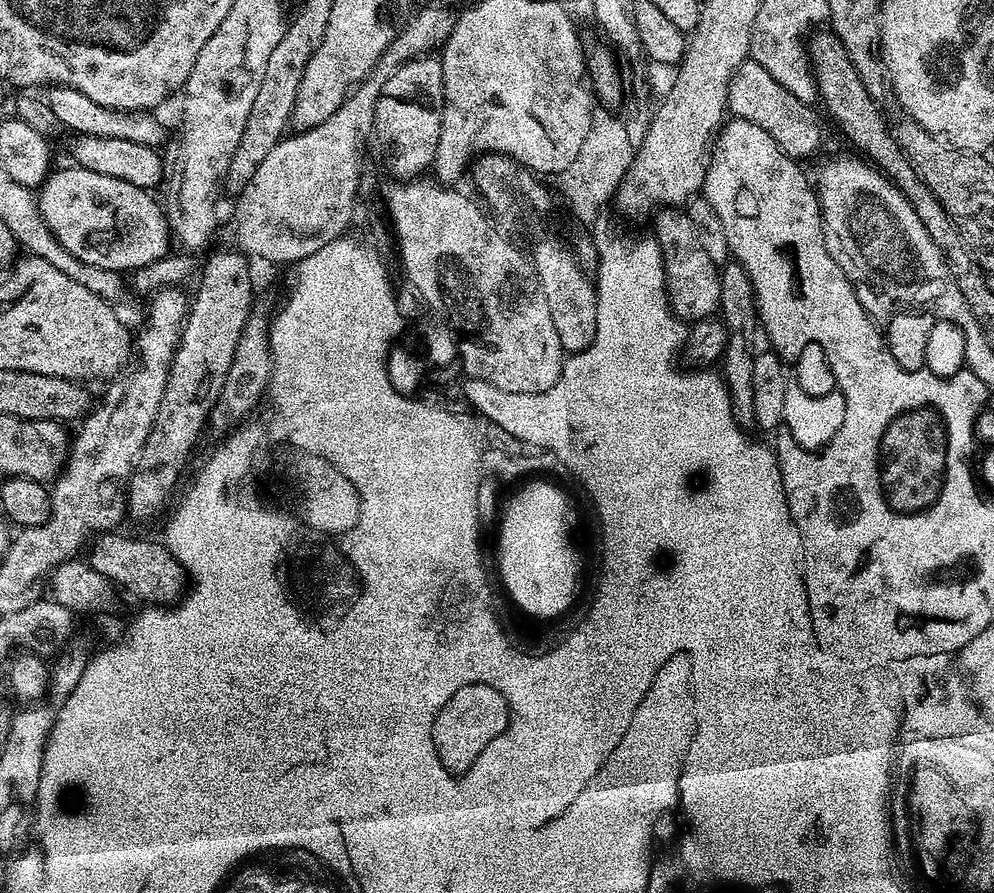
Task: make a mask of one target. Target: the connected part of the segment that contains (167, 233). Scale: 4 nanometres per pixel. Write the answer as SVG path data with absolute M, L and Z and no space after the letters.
M57 167L48 173L38 189L38 203L46 226L74 258L90 266L102 266L102 270L131 274L169 255L168 243L171 245L174 237L165 209L151 191L122 182L122 178L71 167Z

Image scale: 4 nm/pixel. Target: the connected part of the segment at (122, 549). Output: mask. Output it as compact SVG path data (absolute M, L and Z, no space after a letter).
M116 530L99 533L91 541L90 551L86 556L87 563L91 564L94 570L98 570L98 574L111 580L113 585L120 587L121 584L130 595L144 600L140 602L145 605L175 604L186 591L184 567L168 553L163 543L156 541L155 544L152 540L127 540L118 533Z

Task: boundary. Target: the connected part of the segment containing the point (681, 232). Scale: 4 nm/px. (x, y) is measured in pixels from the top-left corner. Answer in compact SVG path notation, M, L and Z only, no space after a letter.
M664 206L655 213L654 239L664 259L664 285L672 311L685 322L699 322L713 315L720 306L720 274L718 265L706 254L698 239L698 230L690 222L687 211L676 206Z

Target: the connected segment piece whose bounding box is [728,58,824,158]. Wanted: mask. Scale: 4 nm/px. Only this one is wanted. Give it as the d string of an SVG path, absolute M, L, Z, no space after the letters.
M746 59L742 66L732 75L728 87L728 112L737 120L754 122L754 126L762 126L774 142L790 157L812 156L820 148L820 139L824 132L820 129L820 120L816 117L817 109L811 104L802 102L781 86L770 70L766 70L754 59Z

